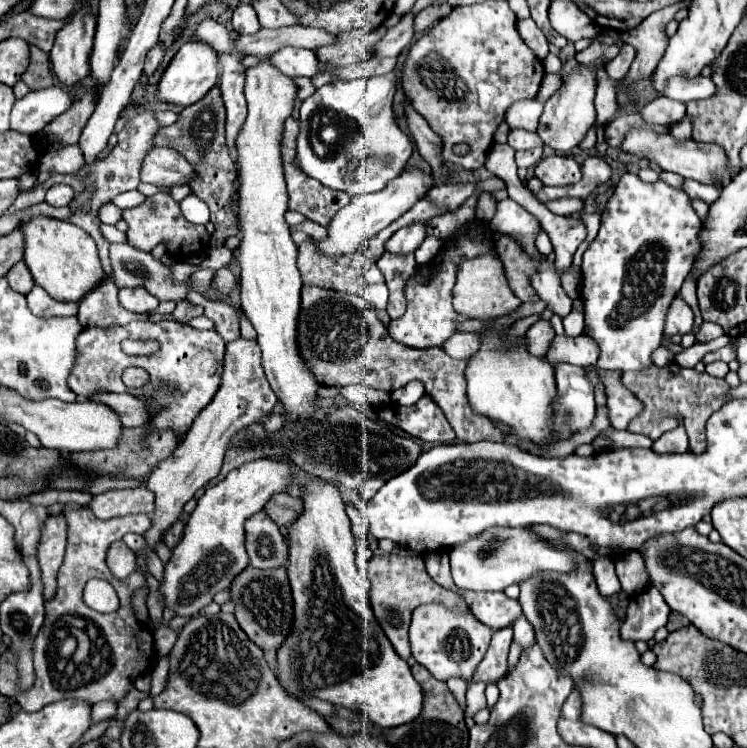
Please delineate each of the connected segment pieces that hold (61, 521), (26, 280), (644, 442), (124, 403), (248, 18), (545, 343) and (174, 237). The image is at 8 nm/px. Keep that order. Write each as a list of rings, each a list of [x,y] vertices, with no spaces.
[[[59,512],[57,516],[47,516],[43,526],[37,560],[41,566],[41,582],[43,582],[43,598],[49,600],[57,590],[57,570],[61,566],[61,558],[65,554],[67,544],[67,520],[65,514]]]
[[[17,262],[9,272],[7,272],[7,280],[9,286],[19,292],[19,294],[29,294],[29,290],[35,286],[29,268],[25,266],[25,262]]]
[[[607,428],[601,432],[601,437],[609,439],[614,449],[623,448],[623,446],[641,446],[641,448],[651,448],[653,440],[641,434],[633,434],[633,432],[621,432],[615,428]]]
[[[95,394],[91,396],[97,402],[103,402],[111,406],[125,426],[145,426],[149,422],[149,408],[145,406],[145,400],[133,396],[133,394]]]
[[[239,4],[233,10],[233,28],[241,34],[255,34],[261,26],[257,20],[257,12],[249,4]]]
[[[539,320],[527,330],[527,348],[533,356],[545,356],[553,340],[553,326],[549,320]]]
[[[157,192],[155,196],[145,198],[143,204],[123,210],[123,220],[129,224],[129,230],[127,230],[129,244],[139,250],[151,252],[159,242],[163,242],[163,244],[167,244],[169,254],[177,256],[177,260],[189,260],[191,256],[199,256],[199,254],[207,252],[205,226],[195,226],[195,224],[187,222],[179,210],[179,204],[167,192]]]

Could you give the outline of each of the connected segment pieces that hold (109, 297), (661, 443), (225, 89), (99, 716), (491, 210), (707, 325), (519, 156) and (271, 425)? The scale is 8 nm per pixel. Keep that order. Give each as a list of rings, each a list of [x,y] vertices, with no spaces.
[[[105,278],[97,290],[91,290],[81,302],[79,302],[79,322],[81,326],[111,326],[111,324],[129,324],[134,320],[173,320],[173,315],[137,314],[123,310],[123,306],[117,300],[117,286],[111,278]]]
[[[679,426],[679,428],[671,430],[671,432],[665,432],[659,440],[655,440],[653,450],[659,452],[659,454],[665,454],[665,452],[687,452],[689,450],[689,442],[687,442],[685,428]]]
[[[225,54],[221,58],[221,96],[227,110],[227,146],[235,154],[235,136],[239,134],[247,118],[247,102],[243,94],[245,86],[245,66],[243,54]]]
[[[99,702],[99,704],[93,706],[93,724],[109,720],[115,714],[117,714],[117,704],[113,704],[113,702]]]
[[[481,192],[479,196],[479,204],[477,204],[477,218],[479,220],[485,220],[485,222],[491,222],[493,214],[497,212],[497,200],[493,198],[491,192]]]
[[[703,322],[701,328],[699,328],[699,332],[695,334],[695,338],[697,338],[697,342],[703,342],[703,340],[713,340],[713,338],[723,336],[723,334],[725,334],[723,328],[717,326],[715,322]]]
[[[535,148],[534,152],[519,152],[515,153],[515,161],[518,168],[534,167],[542,158],[542,148]]]
[[[271,414],[271,416],[265,416],[265,420],[261,420],[263,422],[263,426],[265,426],[265,430],[267,432],[275,432],[275,430],[279,430],[283,424],[285,424],[285,414]]]

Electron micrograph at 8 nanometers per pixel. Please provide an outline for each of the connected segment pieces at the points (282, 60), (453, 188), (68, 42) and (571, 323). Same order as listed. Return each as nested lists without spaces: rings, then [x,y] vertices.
[[[287,46],[287,48],[281,48],[279,52],[271,54],[269,60],[273,62],[273,66],[277,66],[289,78],[317,74],[317,56],[311,50]]]
[[[441,184],[441,186],[433,186],[427,192],[427,200],[439,208],[447,208],[447,212],[455,212],[473,194],[473,190],[475,190],[475,184]]]
[[[83,12],[73,14],[57,32],[55,46],[49,54],[57,80],[75,88],[89,78],[89,50],[93,48],[95,16]]]
[[[577,310],[569,312],[569,314],[563,318],[563,326],[565,326],[565,332],[567,332],[567,334],[581,334],[583,328],[585,328],[585,324],[583,324],[583,314],[577,312]]]

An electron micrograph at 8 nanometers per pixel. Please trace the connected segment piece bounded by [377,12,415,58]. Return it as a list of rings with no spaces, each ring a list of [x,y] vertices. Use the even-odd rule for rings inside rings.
[[[409,12],[405,14],[397,26],[389,28],[385,38],[377,44],[377,58],[385,58],[385,56],[399,56],[403,52],[403,48],[407,48],[415,36],[413,30],[413,20],[415,14]]]

